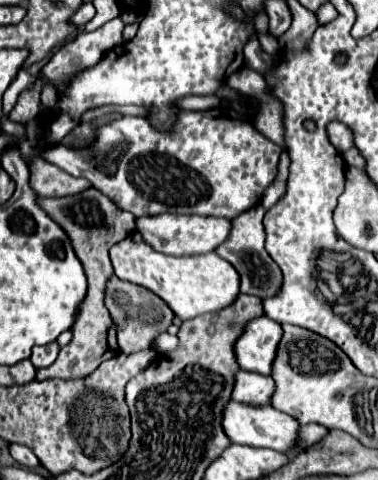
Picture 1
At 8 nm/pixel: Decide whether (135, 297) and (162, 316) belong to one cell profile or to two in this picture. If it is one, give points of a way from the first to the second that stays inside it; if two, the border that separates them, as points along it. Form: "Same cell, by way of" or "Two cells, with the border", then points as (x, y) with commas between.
Same cell, by way of (147, 308)

